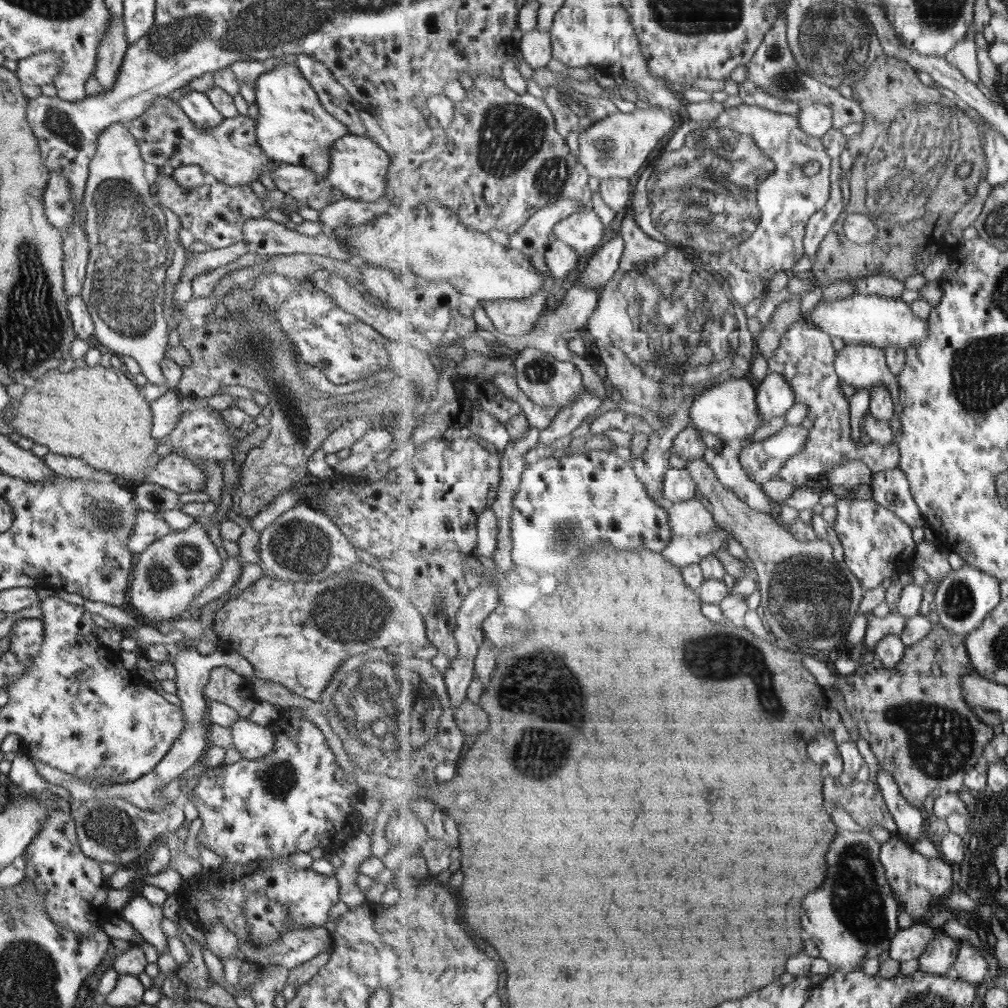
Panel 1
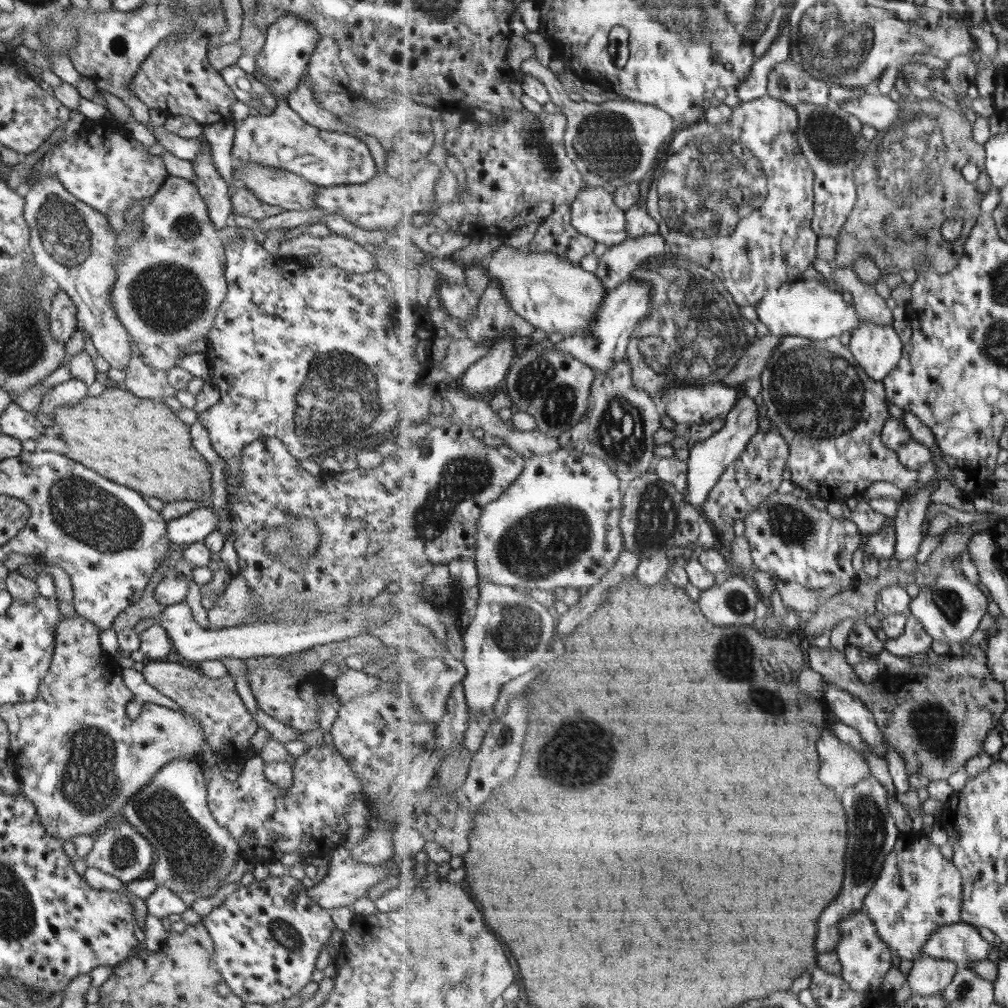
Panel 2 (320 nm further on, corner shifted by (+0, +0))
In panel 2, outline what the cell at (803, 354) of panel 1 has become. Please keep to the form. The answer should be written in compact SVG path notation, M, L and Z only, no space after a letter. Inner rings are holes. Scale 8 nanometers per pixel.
M784 336L781 344L777 346L775 354L771 356L767 363L767 368L761 374L762 379L762 393L764 398L765 413L771 424L774 424L779 432L786 438L790 446L790 455L787 461L788 477L793 484L797 486L800 492L810 492L812 495L817 495L822 500L826 501L843 501L845 498L864 494L873 483L888 482L895 483L903 490L906 488L913 488L917 486L919 480L919 472L911 470L905 463L900 461L895 450L888 447L882 439L882 431L885 423L892 417L889 412L888 392L884 381L878 381L866 374L864 368L857 362L856 357L852 354L850 346L841 344L838 338L829 340L810 340L807 336Z

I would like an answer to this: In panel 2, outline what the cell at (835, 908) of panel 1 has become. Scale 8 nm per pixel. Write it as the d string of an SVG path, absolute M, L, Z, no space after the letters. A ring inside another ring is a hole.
M865 908L862 910L857 910L853 916L846 918L842 923L842 937L840 943L836 946L835 950L840 956L841 962L843 963L842 976L844 980L847 980L849 984L852 985L853 989L857 992L861 992L863 997L864 992L869 992L869 990L875 990L881 986L885 974L893 968L891 963L891 949L888 944L881 938L880 932L877 932L876 924L871 916L868 915L868 911Z

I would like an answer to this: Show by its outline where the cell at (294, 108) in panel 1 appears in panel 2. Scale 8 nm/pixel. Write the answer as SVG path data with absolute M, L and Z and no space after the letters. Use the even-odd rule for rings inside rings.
M285 13L281 18L275 19L263 33L265 41L262 50L254 57L255 70L253 74L257 73L267 79L268 93L272 94L273 98L281 97L283 102L287 102L289 94L293 94L297 90L299 79L306 72L310 55L319 39L315 27L306 23L304 19L305 17L293 13Z

